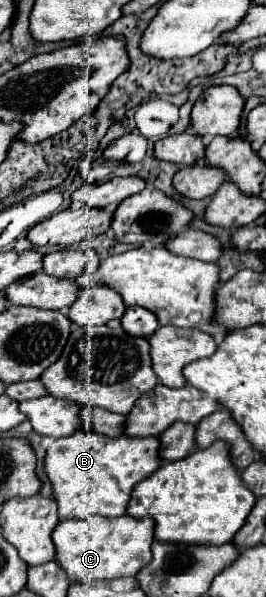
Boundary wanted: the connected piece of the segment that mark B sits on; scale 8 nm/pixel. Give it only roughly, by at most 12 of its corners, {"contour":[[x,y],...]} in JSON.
{"contour":[[79,430],[45,456],[61,518],[123,516],[157,436]]}

